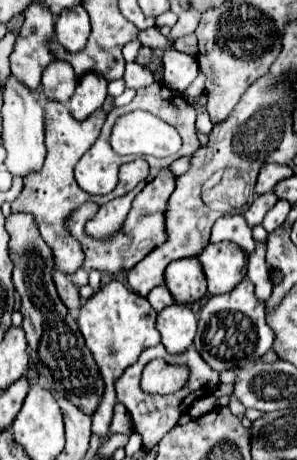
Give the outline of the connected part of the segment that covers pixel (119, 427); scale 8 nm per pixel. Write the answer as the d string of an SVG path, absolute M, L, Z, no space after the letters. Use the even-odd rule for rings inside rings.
M116 403L116 407L114 407L114 419L112 419L110 431L112 433L124 433L124 435L132 433L132 419L128 415L128 409L122 403Z

